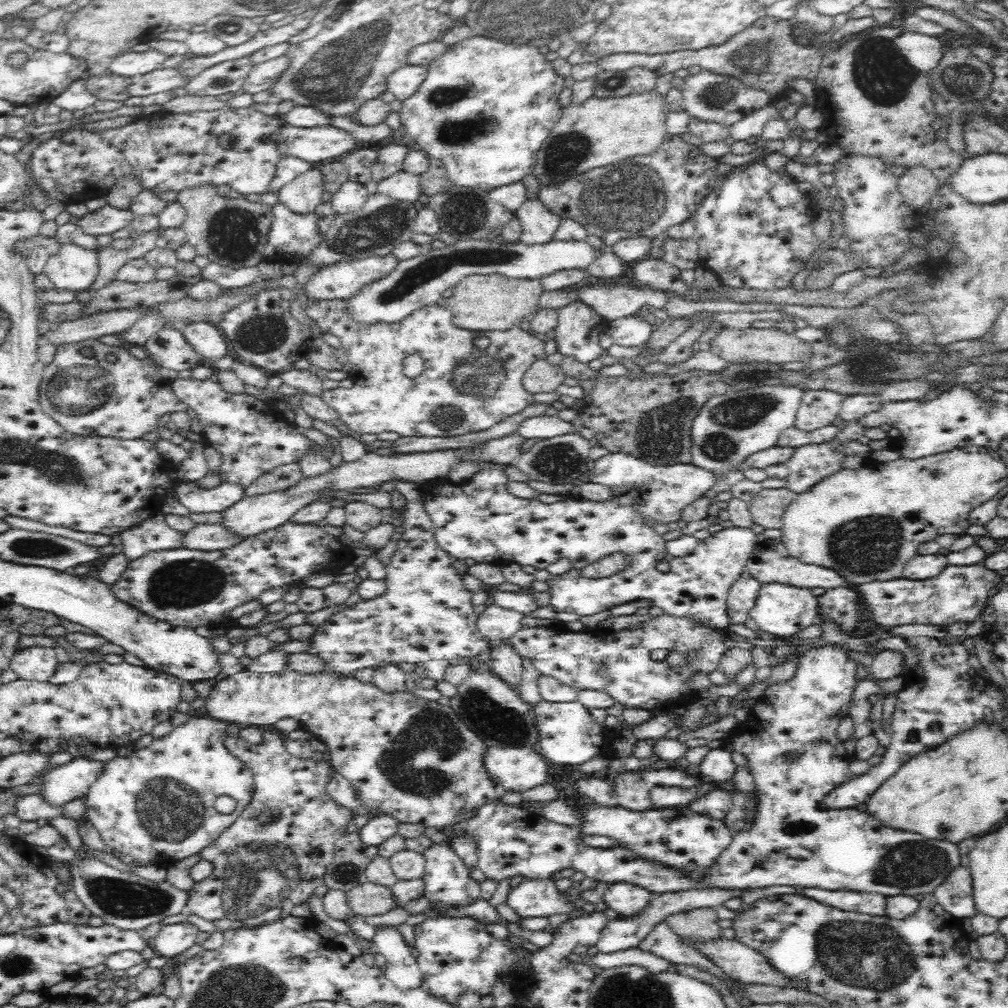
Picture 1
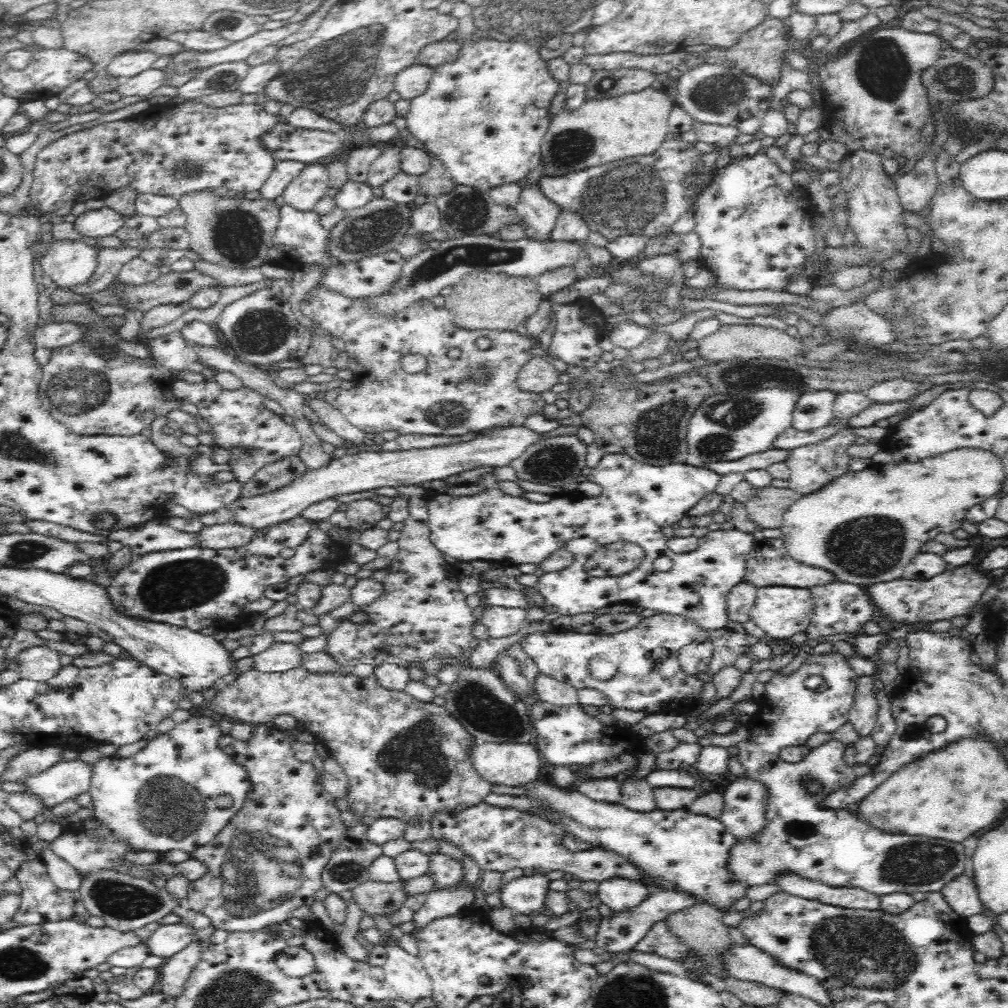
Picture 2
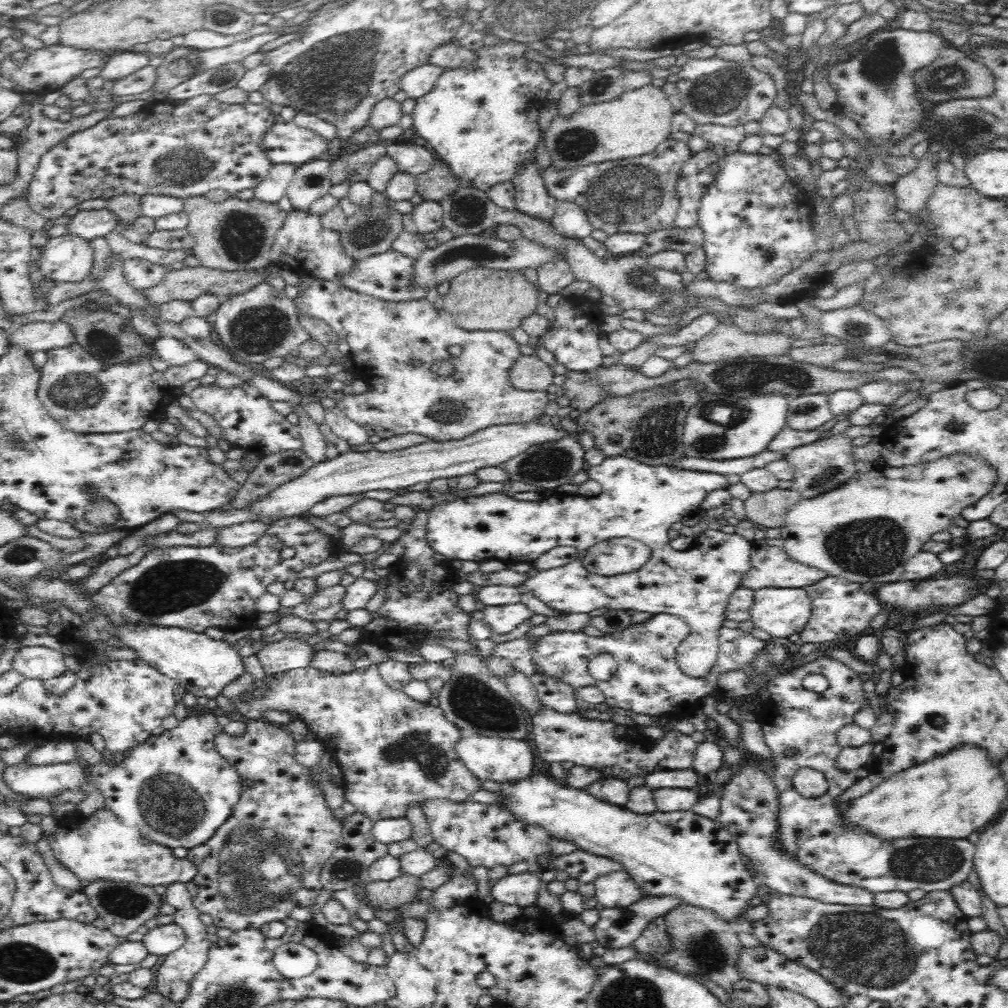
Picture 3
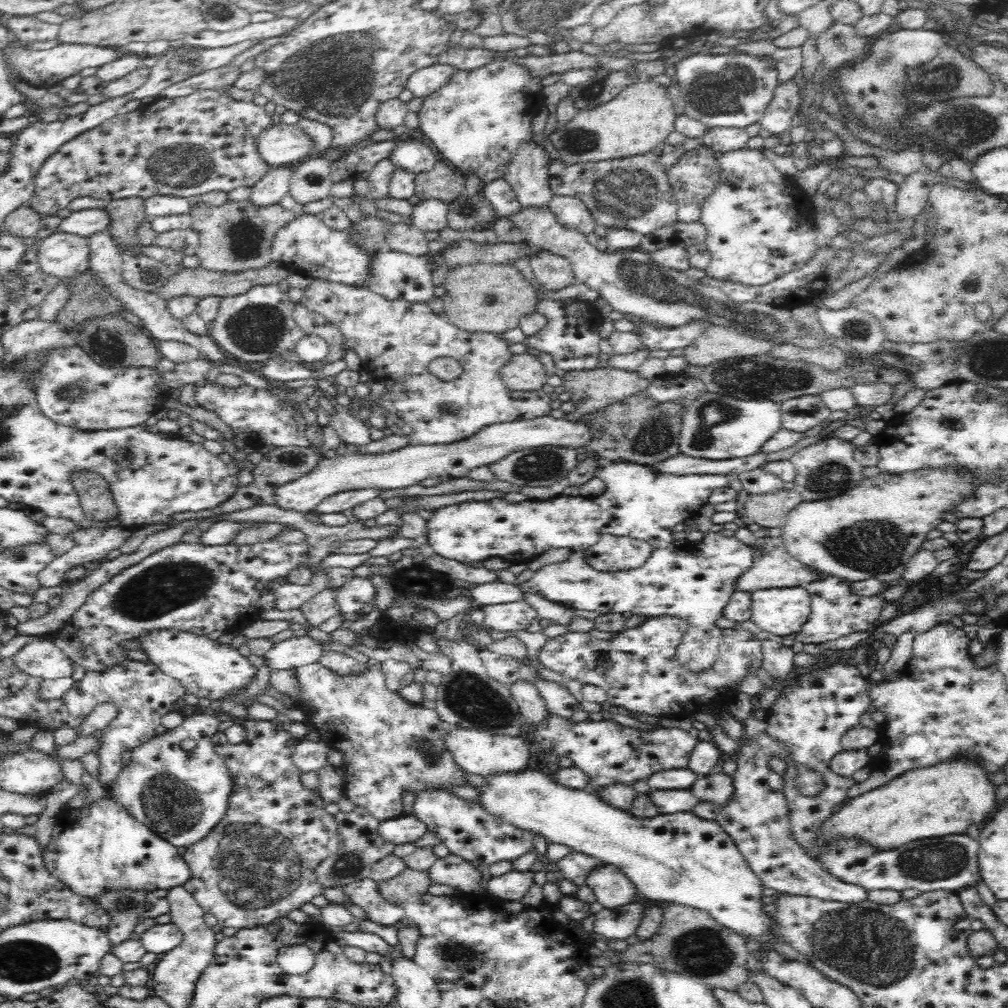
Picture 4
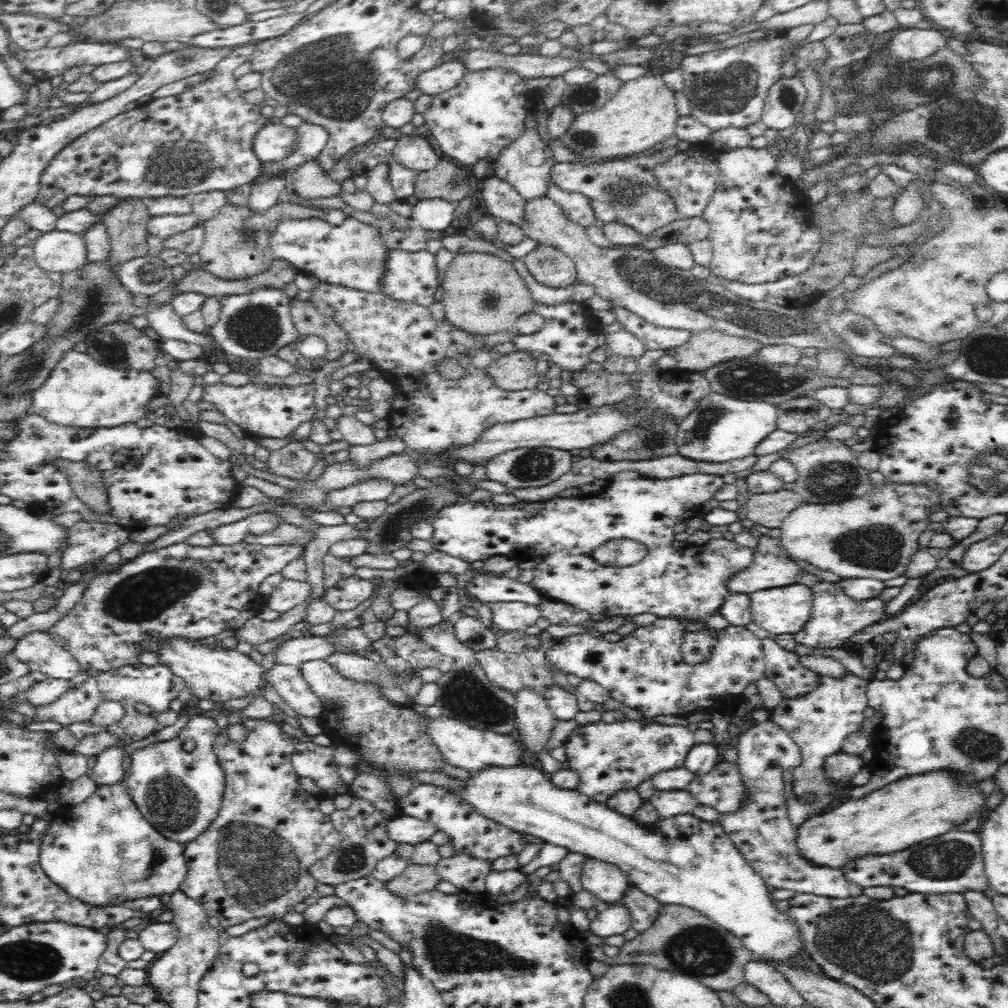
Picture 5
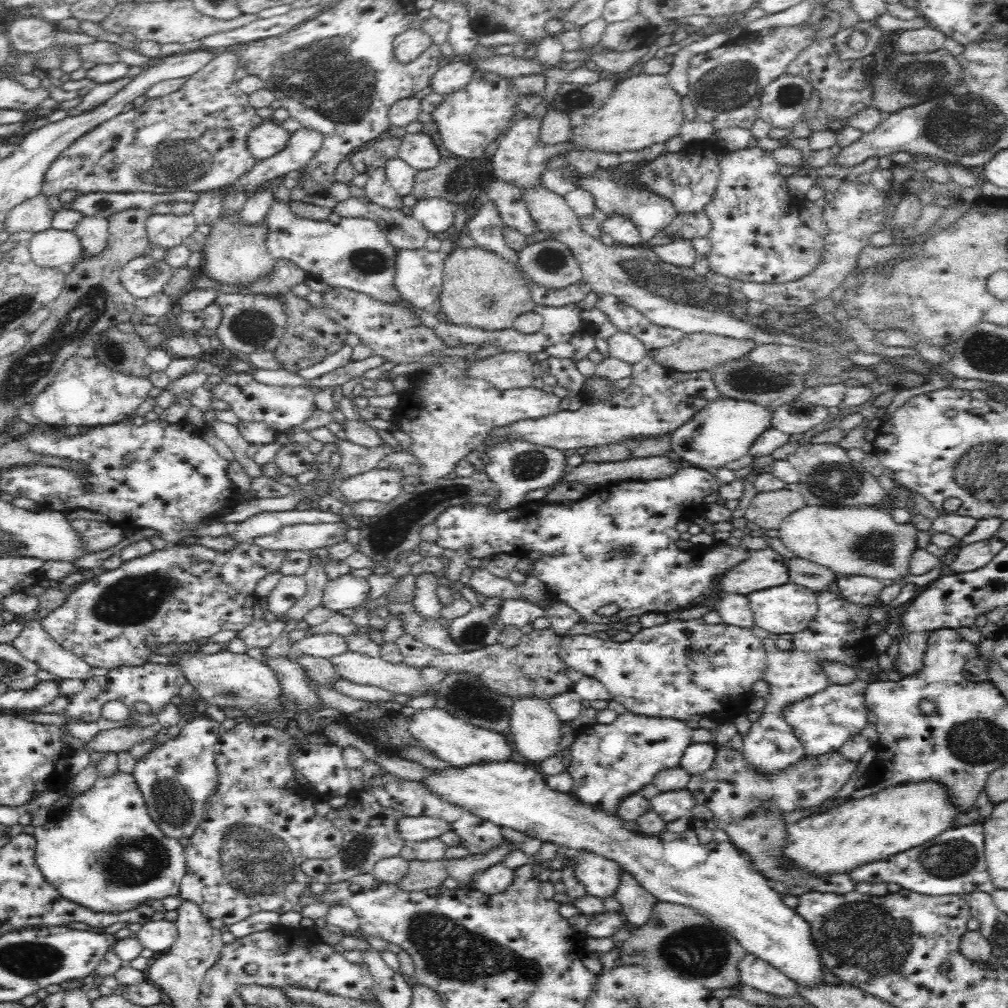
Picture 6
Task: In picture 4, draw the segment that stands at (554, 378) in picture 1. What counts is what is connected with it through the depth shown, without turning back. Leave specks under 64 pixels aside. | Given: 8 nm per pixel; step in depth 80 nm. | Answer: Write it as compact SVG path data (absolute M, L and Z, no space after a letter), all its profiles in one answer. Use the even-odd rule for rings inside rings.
M533 351L514 355L499 371L510 391L538 391L547 384L545 366Z

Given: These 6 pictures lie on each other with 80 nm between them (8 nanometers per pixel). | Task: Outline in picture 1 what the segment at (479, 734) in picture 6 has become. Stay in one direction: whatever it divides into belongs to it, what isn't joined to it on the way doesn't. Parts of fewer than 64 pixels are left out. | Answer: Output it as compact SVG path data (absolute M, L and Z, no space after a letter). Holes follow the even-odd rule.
M487 748L484 765L490 778L494 780L500 791L524 793L535 787L547 784L549 766L534 748Z

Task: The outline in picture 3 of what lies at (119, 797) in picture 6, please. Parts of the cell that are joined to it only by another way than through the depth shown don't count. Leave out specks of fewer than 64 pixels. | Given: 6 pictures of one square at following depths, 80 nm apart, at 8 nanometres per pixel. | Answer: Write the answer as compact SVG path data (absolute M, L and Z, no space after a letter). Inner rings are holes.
M101 809L88 818L82 817L73 811L62 815L62 820L58 825L59 829L54 834L47 836L49 845L52 847L56 860L68 867L68 870L74 872L82 887L86 886L88 882L92 882L92 880L109 878L110 880L135 882L136 884L161 888L172 884L172 882L187 883L198 876L198 870L194 862L187 858L179 860L173 856L172 849L156 845L156 843L152 843L148 839L142 839L136 833L136 829L120 823L112 811Z

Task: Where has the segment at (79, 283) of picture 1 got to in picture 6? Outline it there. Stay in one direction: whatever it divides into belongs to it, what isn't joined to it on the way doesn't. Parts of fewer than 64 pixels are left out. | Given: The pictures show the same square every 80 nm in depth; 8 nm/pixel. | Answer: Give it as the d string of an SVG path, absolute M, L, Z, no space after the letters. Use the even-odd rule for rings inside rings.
M50 227L39 232L28 242L32 261L49 270L72 269L85 259L82 243L74 231Z

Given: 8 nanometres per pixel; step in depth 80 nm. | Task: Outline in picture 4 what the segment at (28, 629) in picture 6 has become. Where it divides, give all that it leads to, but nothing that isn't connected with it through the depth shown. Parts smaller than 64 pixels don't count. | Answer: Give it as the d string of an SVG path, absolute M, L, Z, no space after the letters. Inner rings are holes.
M48 638L24 646L11 661L19 671L42 680L56 680L72 674L71 660Z

